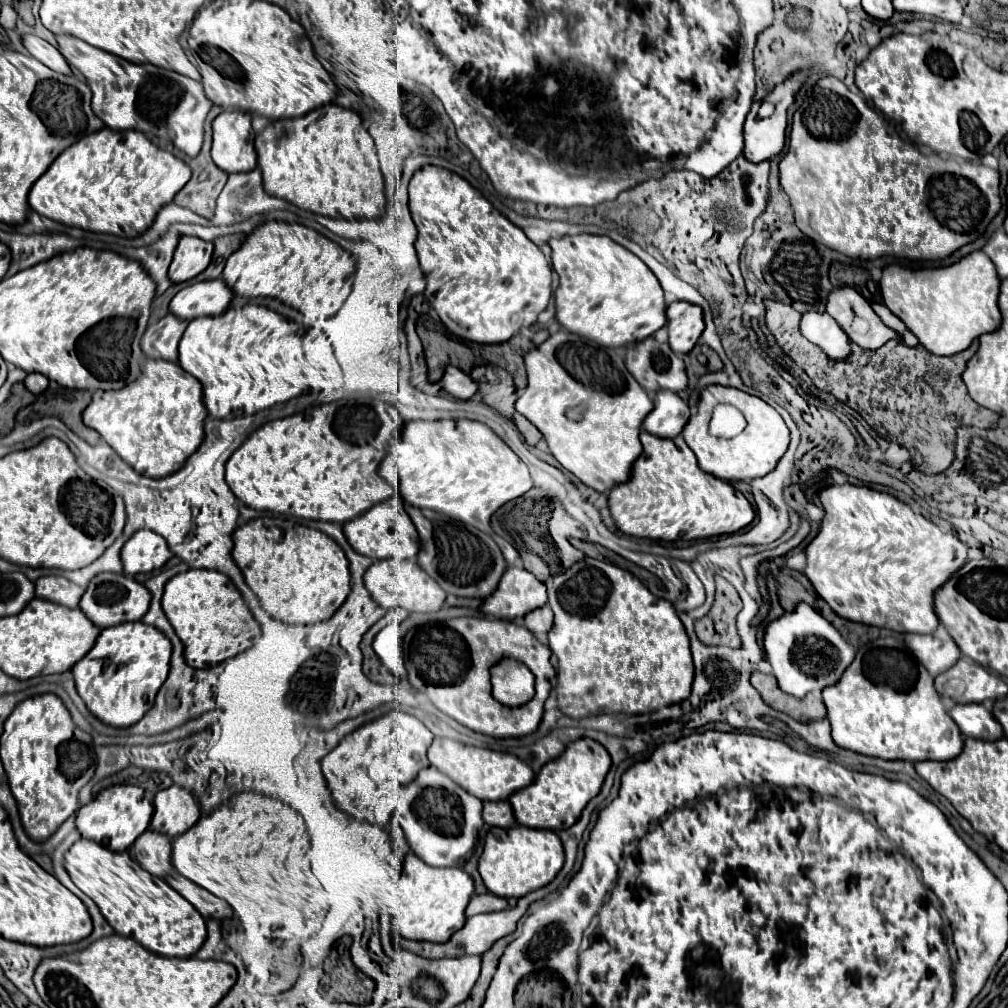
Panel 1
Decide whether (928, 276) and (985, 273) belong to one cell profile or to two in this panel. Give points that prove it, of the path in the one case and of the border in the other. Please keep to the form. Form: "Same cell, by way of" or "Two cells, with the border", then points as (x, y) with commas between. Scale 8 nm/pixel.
Same cell, by way of (957, 276)

